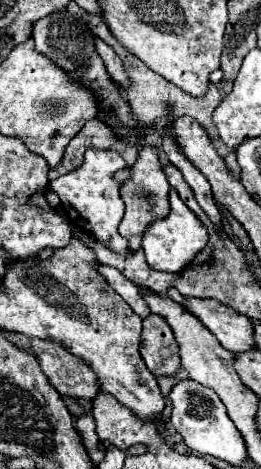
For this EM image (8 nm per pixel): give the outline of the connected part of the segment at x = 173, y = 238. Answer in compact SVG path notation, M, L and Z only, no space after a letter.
M170 189L168 199L170 199L168 215L164 219L150 223L150 227L144 231L144 237L142 237L142 249L146 255L146 263L156 271L184 269L196 257L194 253L198 253L198 249L204 249L204 245L208 243L206 227L198 221L198 217L194 217L194 213L184 205L184 201L180 201L174 189Z

